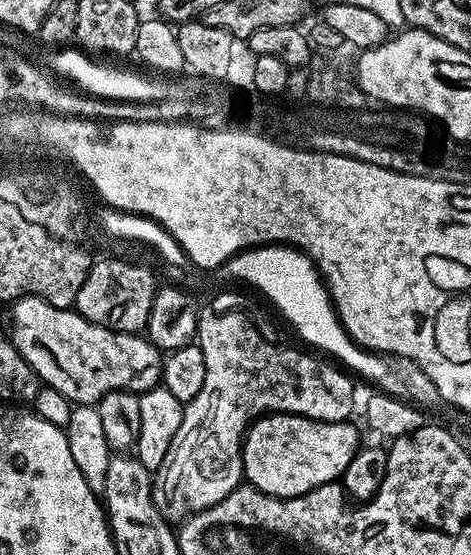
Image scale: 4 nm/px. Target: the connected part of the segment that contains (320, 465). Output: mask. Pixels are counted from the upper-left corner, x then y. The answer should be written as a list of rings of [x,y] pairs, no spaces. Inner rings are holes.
[[[272,413],[255,420],[243,441],[243,473],[250,486],[275,495],[279,499],[292,499],[304,495],[326,483],[342,480],[346,466],[361,447],[359,431],[354,422],[321,423],[317,419],[306,419],[303,415]]]

